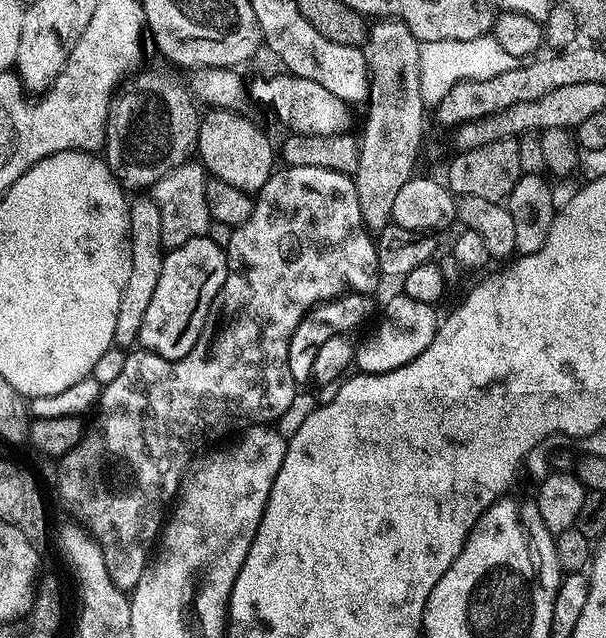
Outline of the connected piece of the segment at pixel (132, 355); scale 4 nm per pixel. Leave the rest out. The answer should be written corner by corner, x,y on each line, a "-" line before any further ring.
283,166
269,178
269,182
265,182
263,189
254,197
254,201
253,214
244,224
234,229
229,238
229,246
225,249
227,253
227,277
217,294
217,298
213,298
213,306
209,306
205,326
201,330
193,350
189,350
189,354
185,354
185,358
180,360
166,360
146,350
128,351
124,355
128,356
124,358
119,373
108,384
106,381
102,385
97,405
99,424
93,425
92,428
90,425
86,429
81,443
75,446
73,450
69,450
69,454
65,454
58,461
59,492
79,511
80,517
78,516
78,519
82,521
87,531
94,536
95,541
101,546
101,554
105,554
105,566
109,570
109,578
113,578
113,582
118,588
134,590
137,586
141,574
146,570
149,563
153,545
165,523
163,511
166,510
167,503
169,503
169,508
172,501
176,499
185,479
185,473
192,467
196,457
208,446
218,445
220,443
218,440
222,436
227,436
230,432
242,433
248,428
255,427
256,424
270,425
272,422
278,422
281,414
285,414
285,410
289,410
289,402
293,402
297,391
293,374
289,374
289,342
293,330
297,330
301,318
310,312
315,305
322,304
325,300
334,300
336,296
342,296
348,290
371,294
374,293
374,288
379,284
380,271
377,262
377,250
375,249
376,237
369,231
367,223
363,221
361,202
357,200
355,181
348,173
325,170
317,166
295,166
293,168

